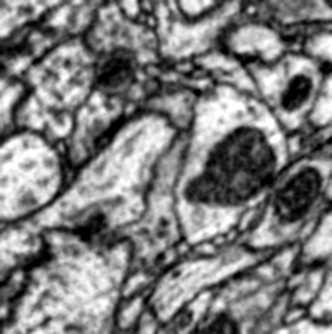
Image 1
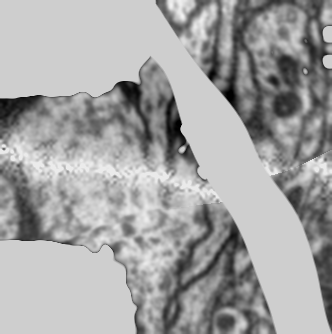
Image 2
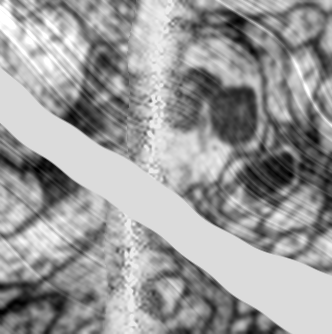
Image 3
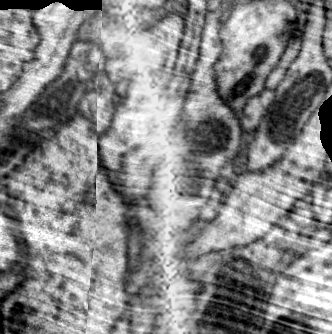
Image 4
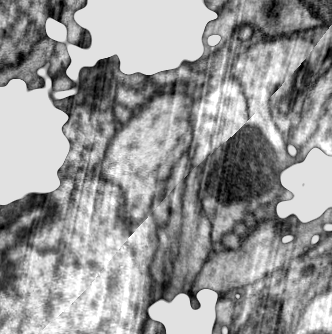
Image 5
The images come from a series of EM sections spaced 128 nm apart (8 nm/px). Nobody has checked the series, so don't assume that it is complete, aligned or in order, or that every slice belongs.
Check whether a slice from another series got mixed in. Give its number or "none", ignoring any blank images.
none

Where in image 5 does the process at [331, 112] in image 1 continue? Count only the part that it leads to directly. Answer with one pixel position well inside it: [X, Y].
[323, 90]

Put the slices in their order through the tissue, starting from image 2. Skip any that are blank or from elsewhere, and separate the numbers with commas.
2, 4, 5, 1, 3

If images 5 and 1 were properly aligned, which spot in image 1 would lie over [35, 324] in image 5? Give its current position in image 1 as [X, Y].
[52, 289]

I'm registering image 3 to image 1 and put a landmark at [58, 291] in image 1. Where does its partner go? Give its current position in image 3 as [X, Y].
[5, 318]

